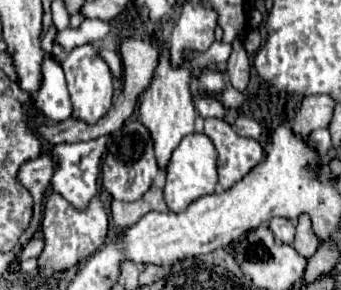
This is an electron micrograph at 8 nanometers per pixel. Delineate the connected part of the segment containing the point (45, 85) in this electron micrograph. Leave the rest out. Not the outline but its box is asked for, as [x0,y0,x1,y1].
[33,56,71,122]

